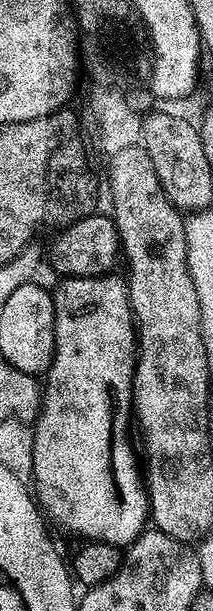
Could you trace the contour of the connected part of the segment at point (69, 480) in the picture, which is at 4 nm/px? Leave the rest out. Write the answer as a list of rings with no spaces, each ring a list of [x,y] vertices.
[[[114,273],[103,274],[98,276],[76,276],[74,278],[63,278],[62,284],[58,288],[53,288],[52,294],[54,297],[54,360],[50,366],[49,371],[44,376],[44,390],[42,392],[42,409],[38,412],[37,419],[32,424],[32,465],[34,466],[34,476],[32,480],[32,491],[36,496],[37,502],[44,508],[44,515],[47,520],[55,528],[63,527],[66,531],[71,531],[74,535],[79,535],[79,540],[82,541],[93,541],[96,543],[113,543],[115,547],[122,549],[127,545],[134,542],[143,531],[147,530],[148,527],[148,516],[150,513],[150,500],[146,497],[146,485],[143,476],[140,474],[140,459],[136,454],[136,447],[130,444],[130,427],[132,431],[132,396],[134,394],[134,365],[136,362],[136,332],[134,330],[134,314],[130,308],[130,298],[126,292],[125,282],[120,278],[119,280]]]

